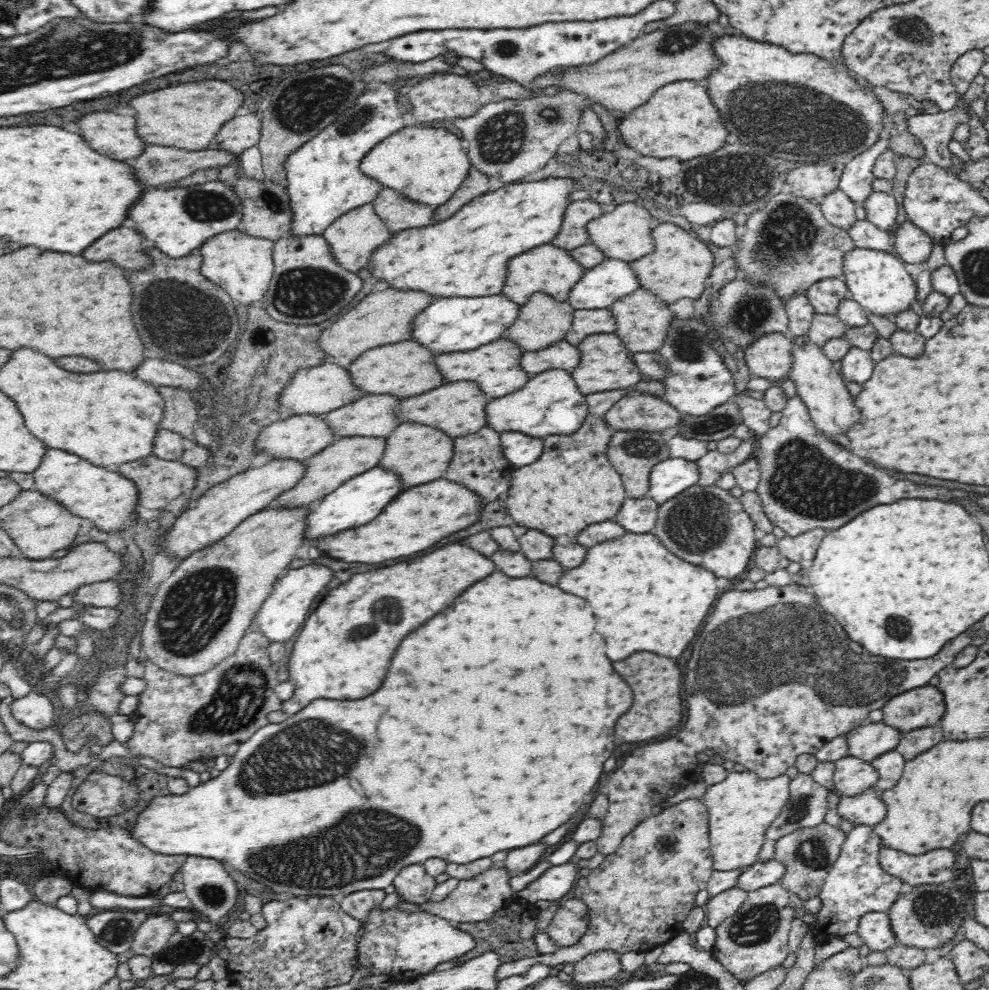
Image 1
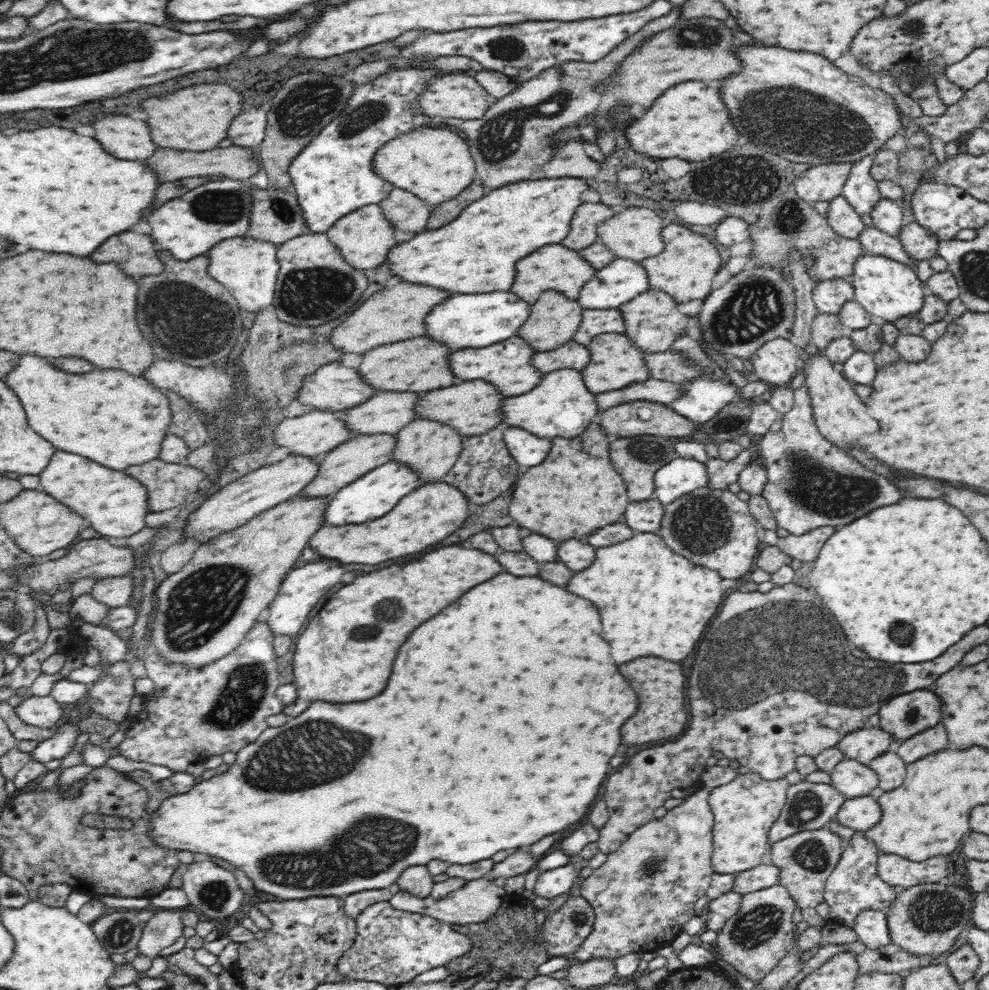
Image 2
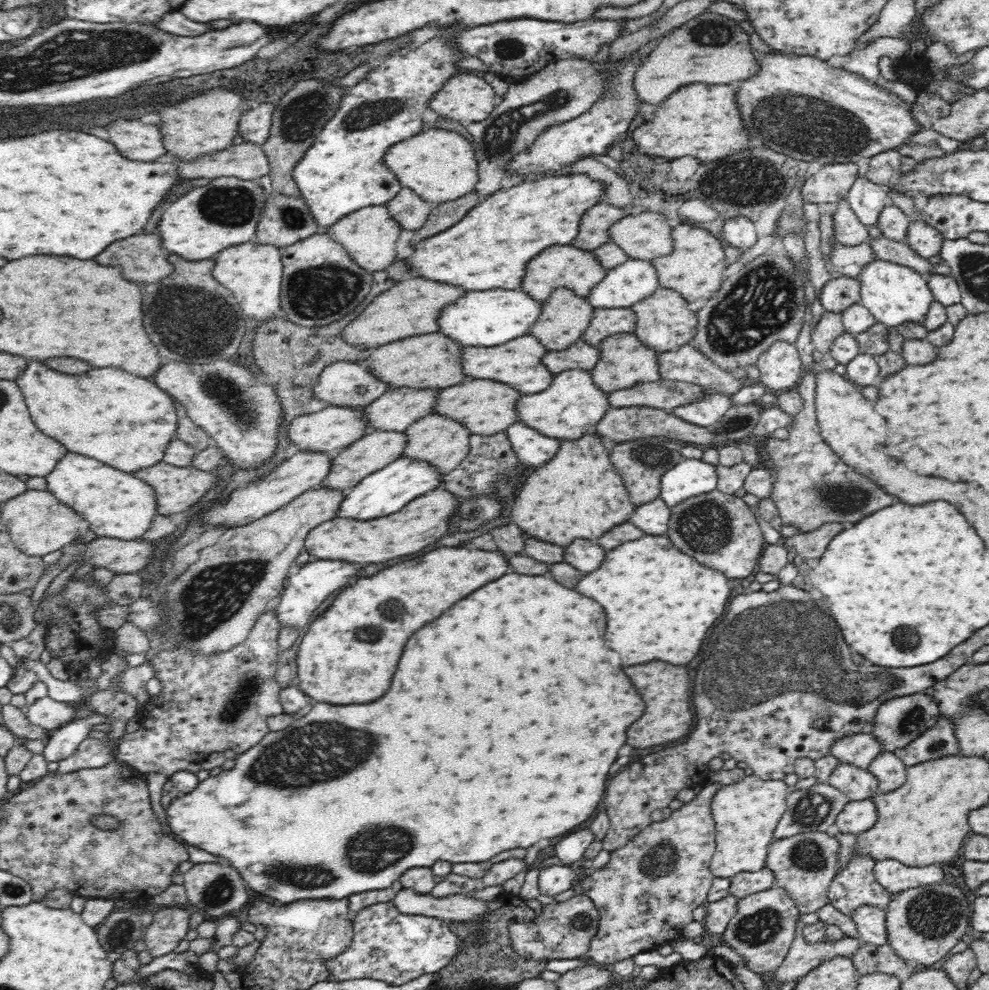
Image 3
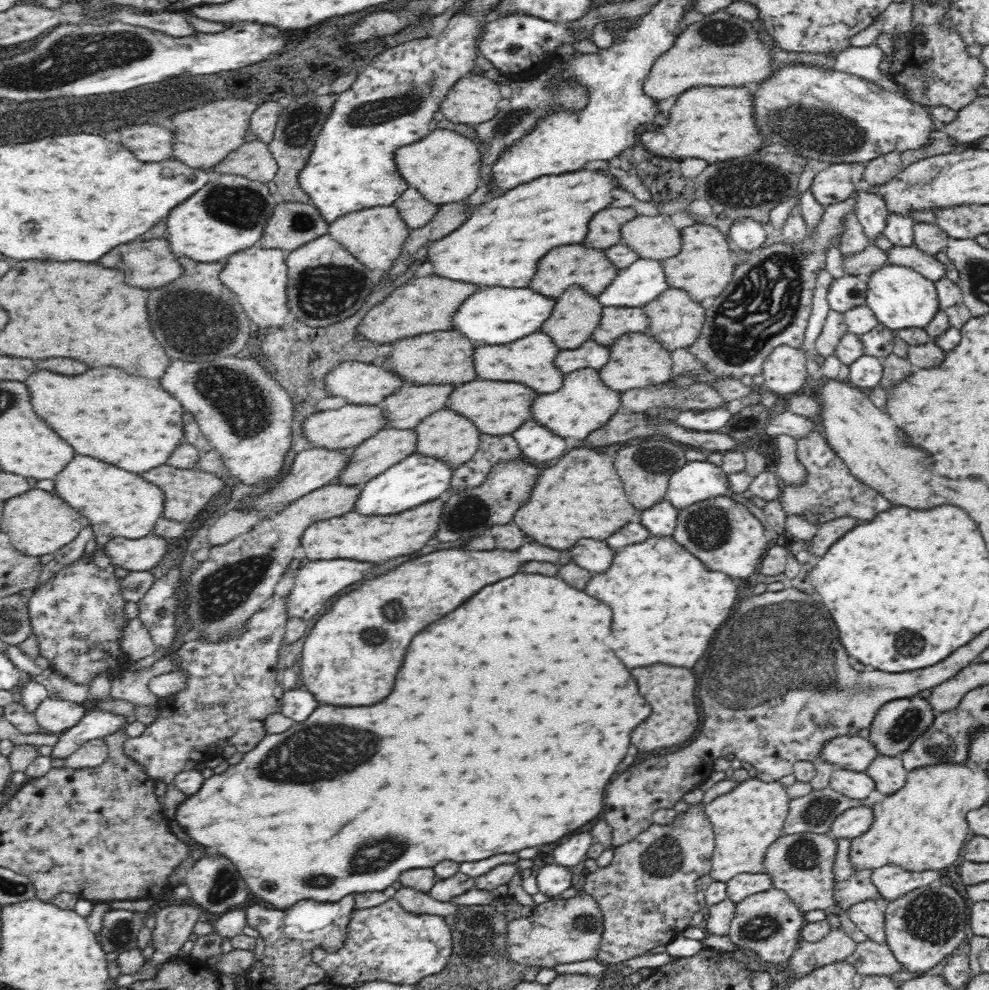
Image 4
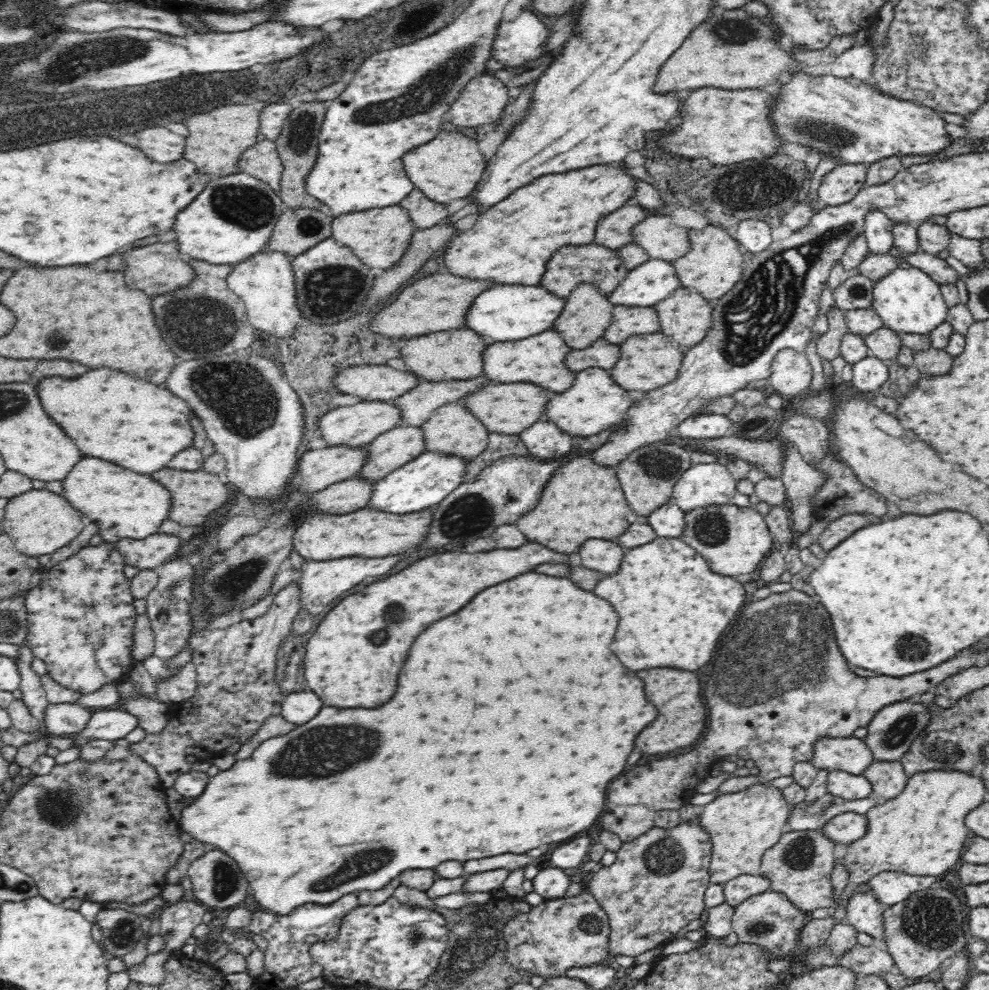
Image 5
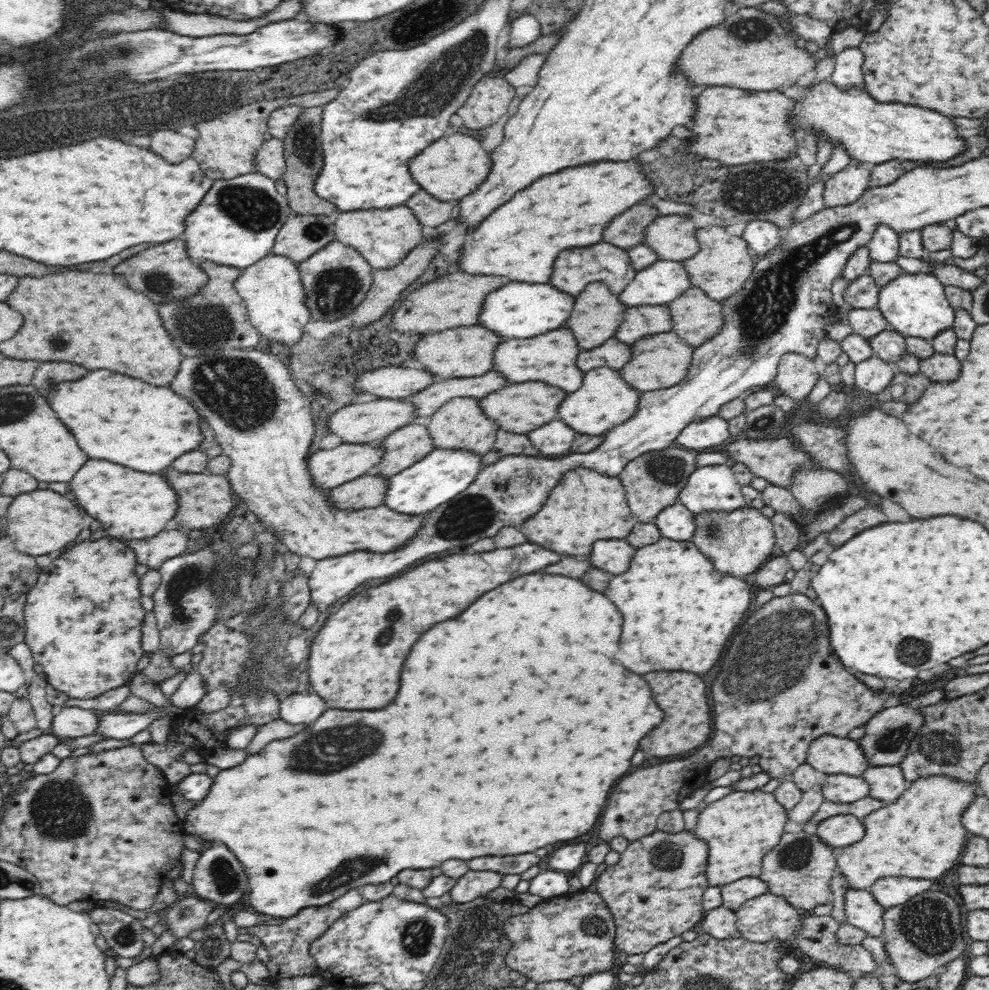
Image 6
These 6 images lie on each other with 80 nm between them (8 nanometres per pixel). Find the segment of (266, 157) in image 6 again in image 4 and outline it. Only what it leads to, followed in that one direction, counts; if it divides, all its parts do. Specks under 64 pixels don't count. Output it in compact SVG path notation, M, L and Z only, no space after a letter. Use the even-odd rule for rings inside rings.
M250 139L222 161L220 166L216 166L214 170L208 172L211 172L213 176L220 173L239 175L268 184L274 182L278 168L278 162L271 154L269 144Z

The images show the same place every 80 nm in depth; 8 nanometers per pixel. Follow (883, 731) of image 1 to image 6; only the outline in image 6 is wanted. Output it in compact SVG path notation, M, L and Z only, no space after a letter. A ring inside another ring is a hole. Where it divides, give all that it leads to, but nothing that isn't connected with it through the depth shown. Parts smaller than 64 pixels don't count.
M822 735L812 740L805 762L823 776L844 774L862 777L869 768L858 741L834 735Z

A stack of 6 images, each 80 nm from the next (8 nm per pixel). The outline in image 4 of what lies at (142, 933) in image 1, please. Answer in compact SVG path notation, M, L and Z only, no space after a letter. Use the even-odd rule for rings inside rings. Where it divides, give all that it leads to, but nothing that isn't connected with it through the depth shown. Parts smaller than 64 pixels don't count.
M190 904L170 905L156 912L156 926L151 940L155 951L144 965L158 967L177 957L178 951L188 942L194 926L202 914L200 907Z

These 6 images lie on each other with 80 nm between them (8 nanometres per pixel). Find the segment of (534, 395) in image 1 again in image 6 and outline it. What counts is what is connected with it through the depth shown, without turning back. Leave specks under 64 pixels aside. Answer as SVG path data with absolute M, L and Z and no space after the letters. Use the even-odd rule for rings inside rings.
M608 367L592 369L585 372L582 388L569 393L562 401L558 418L582 435L604 436L611 428L636 414L641 396L642 393L622 378L619 370Z

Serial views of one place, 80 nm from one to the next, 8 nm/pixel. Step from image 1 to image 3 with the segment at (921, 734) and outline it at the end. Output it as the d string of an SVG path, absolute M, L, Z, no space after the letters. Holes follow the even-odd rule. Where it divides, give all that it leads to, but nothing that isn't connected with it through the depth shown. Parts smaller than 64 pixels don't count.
M940 716L938 724L928 732L893 753L902 759L907 768L929 760L962 755L955 736L954 721L944 716Z

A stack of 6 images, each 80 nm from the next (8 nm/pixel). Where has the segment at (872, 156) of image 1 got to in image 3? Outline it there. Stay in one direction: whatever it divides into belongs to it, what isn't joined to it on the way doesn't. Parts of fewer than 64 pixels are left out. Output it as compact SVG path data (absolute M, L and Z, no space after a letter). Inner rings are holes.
M864 176L858 177L846 198L846 202L858 215L860 223L867 229L878 226L882 209L891 204L891 198L884 186L869 182Z

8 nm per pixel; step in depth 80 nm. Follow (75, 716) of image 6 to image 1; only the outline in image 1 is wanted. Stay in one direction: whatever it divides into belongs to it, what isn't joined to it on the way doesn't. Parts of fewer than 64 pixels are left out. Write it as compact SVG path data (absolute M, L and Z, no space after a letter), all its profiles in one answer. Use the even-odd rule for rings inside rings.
M32 690L24 698L18 698L11 704L14 718L34 729L48 728L54 721L54 704L46 695Z

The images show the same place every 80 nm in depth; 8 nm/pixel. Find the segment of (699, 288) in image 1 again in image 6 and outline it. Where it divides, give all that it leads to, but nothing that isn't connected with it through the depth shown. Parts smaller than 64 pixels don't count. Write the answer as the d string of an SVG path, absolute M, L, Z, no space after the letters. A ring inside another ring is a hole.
M713 225L698 229L697 239L700 243L698 254L683 261L692 286L701 288L708 297L720 302L742 292L756 262L755 254L749 250L748 243L742 236L732 236L725 228Z

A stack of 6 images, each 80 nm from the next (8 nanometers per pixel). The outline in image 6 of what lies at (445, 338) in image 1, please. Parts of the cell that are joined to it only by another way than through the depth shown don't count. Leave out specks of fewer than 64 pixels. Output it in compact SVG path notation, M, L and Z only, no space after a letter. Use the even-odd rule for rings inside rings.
M510 282L498 292L486 296L486 306L480 316L480 324L502 334L504 338L525 339L564 327L573 314L576 298L550 284L526 284Z

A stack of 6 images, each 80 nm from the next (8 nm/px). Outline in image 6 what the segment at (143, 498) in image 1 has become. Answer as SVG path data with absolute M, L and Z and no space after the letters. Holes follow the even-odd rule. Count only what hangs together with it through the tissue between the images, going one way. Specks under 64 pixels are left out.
M168 472L166 478L170 480L170 486L178 492L178 516L174 518L178 526L185 529L212 528L222 524L230 511L234 510L234 494L226 473L204 472L200 474L182 474L182 472Z

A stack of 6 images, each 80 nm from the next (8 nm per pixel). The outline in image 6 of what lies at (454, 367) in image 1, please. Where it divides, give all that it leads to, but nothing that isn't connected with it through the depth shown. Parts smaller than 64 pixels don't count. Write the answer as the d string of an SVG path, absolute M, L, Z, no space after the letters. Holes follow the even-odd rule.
M564 326L538 336L502 342L494 352L494 368L512 383L540 381L571 393L582 388L585 377L585 372L577 365L581 352L573 330Z

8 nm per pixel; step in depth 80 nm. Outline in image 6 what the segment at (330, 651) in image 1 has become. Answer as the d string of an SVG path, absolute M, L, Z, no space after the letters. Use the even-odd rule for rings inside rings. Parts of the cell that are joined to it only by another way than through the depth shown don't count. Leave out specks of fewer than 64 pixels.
M520 544L514 548L498 548L494 552L482 552L482 554L454 554L444 556L442 560L430 560L424 562L410 572L380 584L376 588L370 588L352 597L336 614L328 618L320 634L314 638L312 652L310 652L310 684L312 690L324 698L328 708L342 708L342 710L374 710L374 708L386 708L390 704L400 688L400 670L402 664L414 646L414 642L420 638L422 632L430 630L430 626L460 616L470 604L474 604L482 594L488 590L510 582L518 576L538 572L554 562L558 562L562 556L556 552L550 552L546 548L540 548L536 544ZM382 630L388 630L388 640L380 642Z

